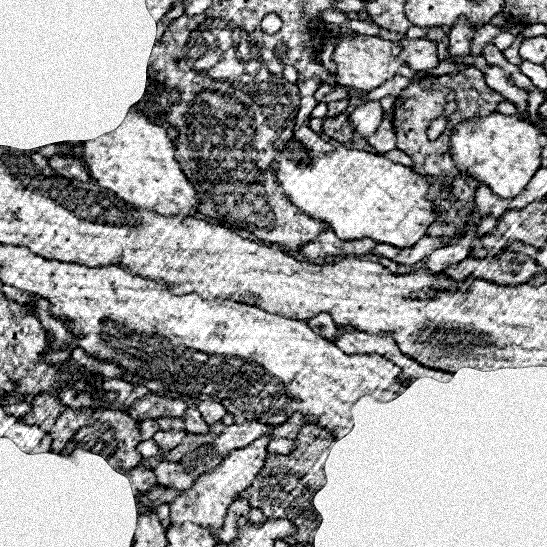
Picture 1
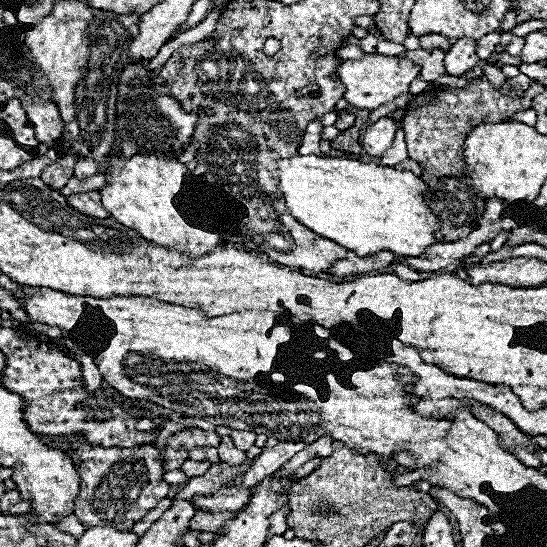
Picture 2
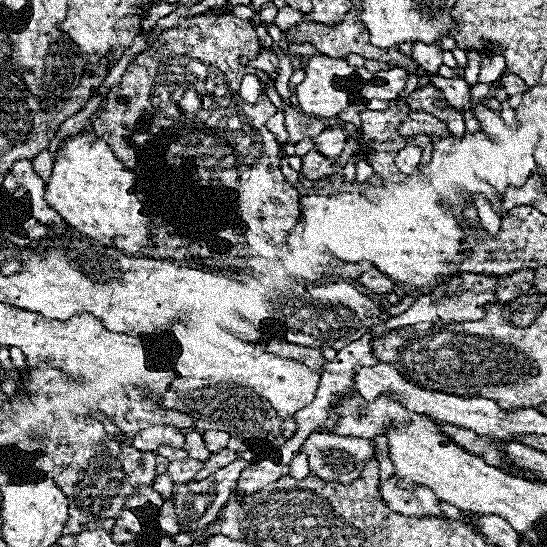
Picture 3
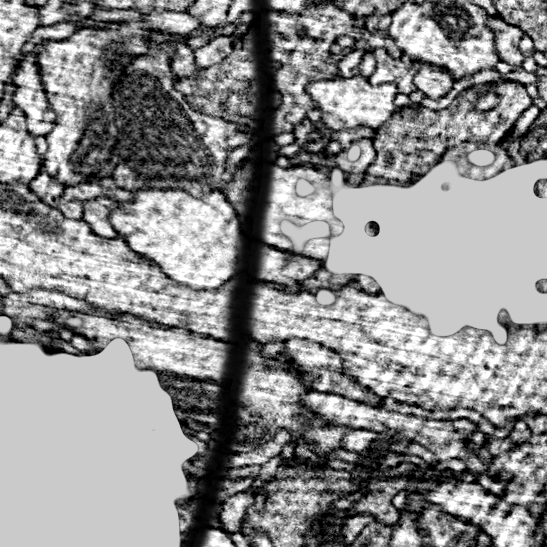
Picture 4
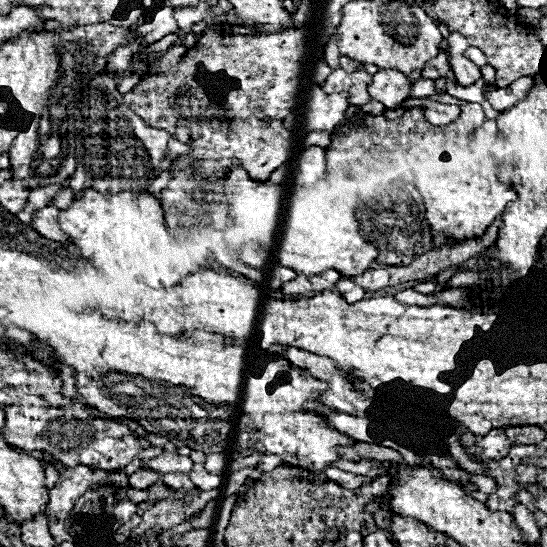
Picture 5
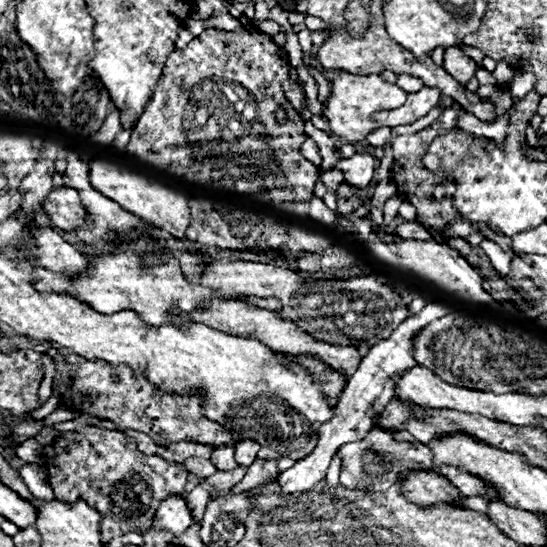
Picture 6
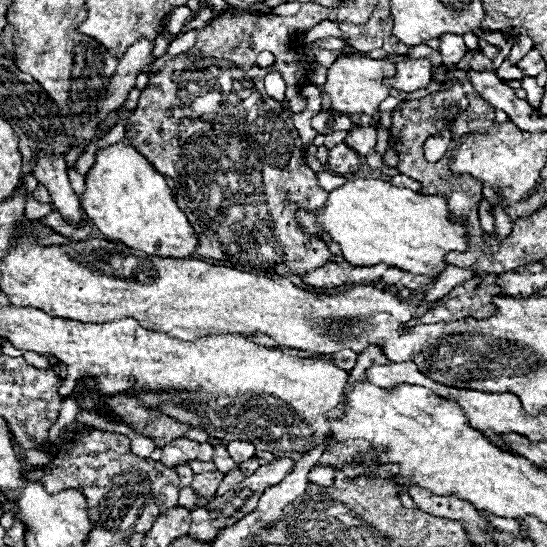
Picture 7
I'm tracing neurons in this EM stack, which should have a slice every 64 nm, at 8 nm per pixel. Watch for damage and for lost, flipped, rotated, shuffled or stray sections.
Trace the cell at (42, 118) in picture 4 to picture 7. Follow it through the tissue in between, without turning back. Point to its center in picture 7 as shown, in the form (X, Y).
(50, 171)

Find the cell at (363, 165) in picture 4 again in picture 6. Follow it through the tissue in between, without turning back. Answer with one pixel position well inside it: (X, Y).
(360, 171)

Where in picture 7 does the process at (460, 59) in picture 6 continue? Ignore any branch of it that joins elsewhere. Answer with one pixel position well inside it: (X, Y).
(453, 47)

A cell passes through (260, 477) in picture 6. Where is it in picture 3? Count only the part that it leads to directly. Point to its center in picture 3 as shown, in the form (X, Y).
(222, 460)

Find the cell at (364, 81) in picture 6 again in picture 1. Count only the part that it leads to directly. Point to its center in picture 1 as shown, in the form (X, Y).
(364, 62)

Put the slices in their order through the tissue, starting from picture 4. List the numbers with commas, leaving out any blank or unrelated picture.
4, 5, 2, 1, 7, 3, 6

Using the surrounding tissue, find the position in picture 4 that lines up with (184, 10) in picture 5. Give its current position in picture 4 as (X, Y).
(233, 0)

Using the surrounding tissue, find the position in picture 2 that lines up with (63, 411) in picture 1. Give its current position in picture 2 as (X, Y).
(94, 446)

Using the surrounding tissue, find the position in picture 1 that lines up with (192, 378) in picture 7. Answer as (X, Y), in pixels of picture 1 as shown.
(169, 332)

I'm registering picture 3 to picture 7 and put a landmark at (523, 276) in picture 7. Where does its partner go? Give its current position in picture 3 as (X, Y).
(505, 281)

